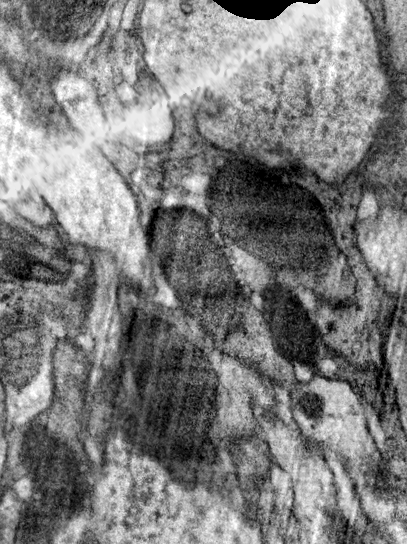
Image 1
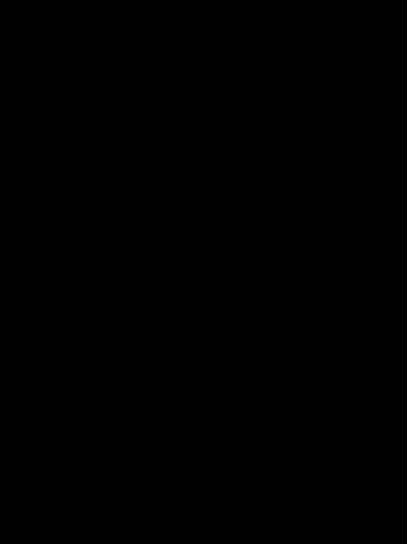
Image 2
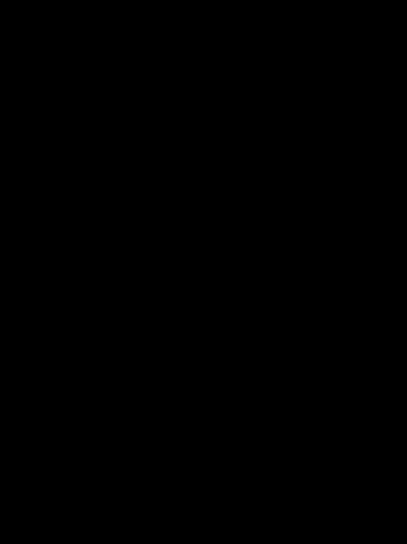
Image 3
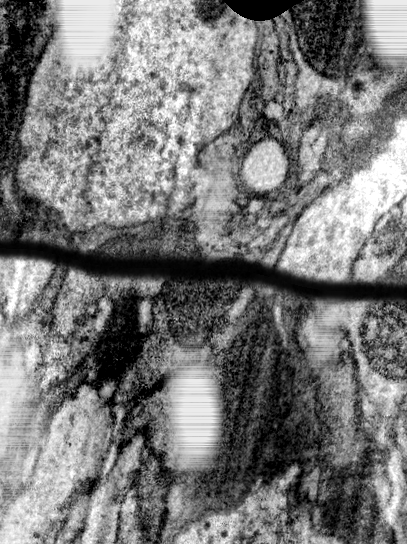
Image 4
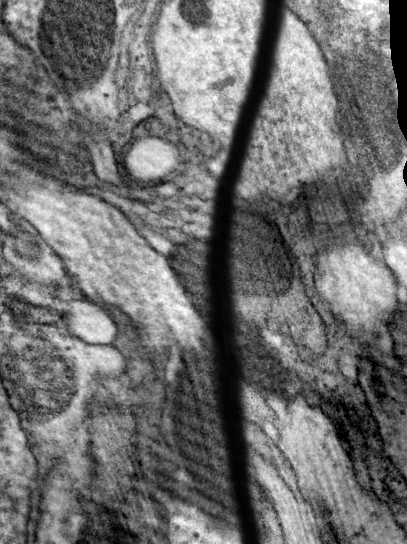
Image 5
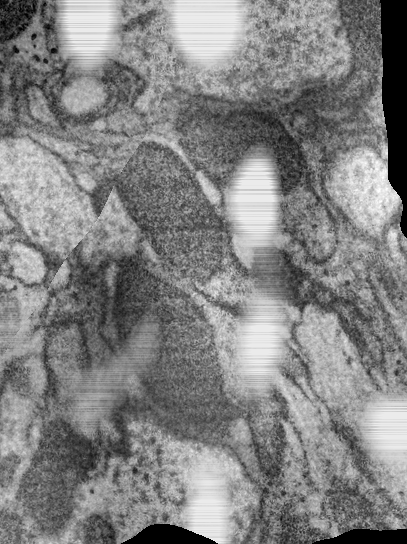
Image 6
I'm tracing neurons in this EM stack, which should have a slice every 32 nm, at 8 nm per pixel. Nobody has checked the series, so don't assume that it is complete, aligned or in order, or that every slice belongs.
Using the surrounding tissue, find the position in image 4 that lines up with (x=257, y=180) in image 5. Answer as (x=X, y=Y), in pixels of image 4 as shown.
(x=107, y=208)

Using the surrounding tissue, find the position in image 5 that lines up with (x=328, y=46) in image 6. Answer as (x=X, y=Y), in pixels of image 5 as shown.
(x=324, y=150)

